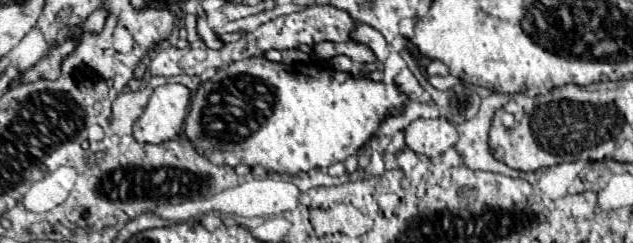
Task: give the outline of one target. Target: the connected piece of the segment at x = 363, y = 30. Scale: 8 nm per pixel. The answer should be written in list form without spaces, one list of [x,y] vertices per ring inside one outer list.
[[[357,22],[357,32],[353,32],[351,40],[369,44],[369,46],[371,46],[371,50],[375,52],[375,56],[377,56],[377,60],[379,60],[379,62],[383,62],[383,60],[387,58],[387,54],[389,54],[389,48],[387,48],[387,42],[385,42],[383,34],[381,34],[379,30],[375,30],[375,28],[367,26],[367,24]]]

